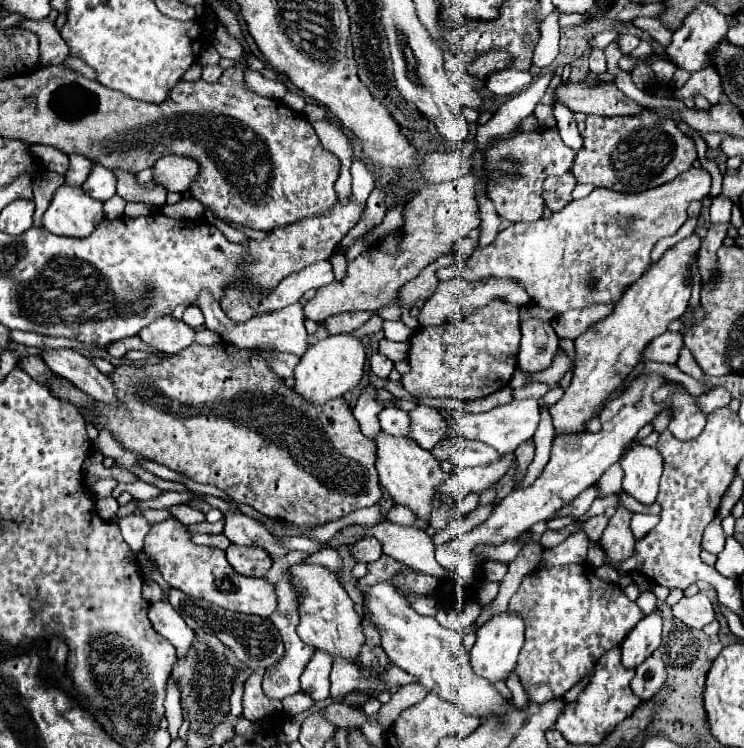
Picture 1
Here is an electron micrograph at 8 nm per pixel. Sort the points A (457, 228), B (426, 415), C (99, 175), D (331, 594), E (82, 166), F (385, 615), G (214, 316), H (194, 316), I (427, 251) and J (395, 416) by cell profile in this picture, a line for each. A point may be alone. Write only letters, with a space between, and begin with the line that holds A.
A I
B
C
D
E
F
G
H
J

